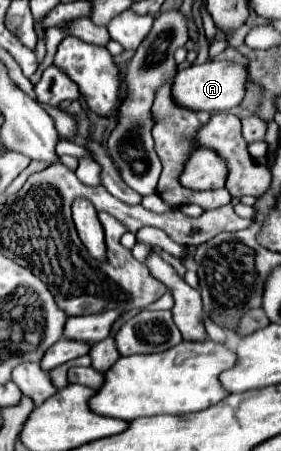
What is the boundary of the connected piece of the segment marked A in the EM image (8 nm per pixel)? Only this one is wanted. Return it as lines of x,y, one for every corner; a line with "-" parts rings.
213,60
205,62
201,66
193,64
189,68
181,68
173,82
173,98
179,106
189,110
205,110
205,112
225,112
241,104
245,96
245,84
247,84
247,68
243,64
231,62
231,60

